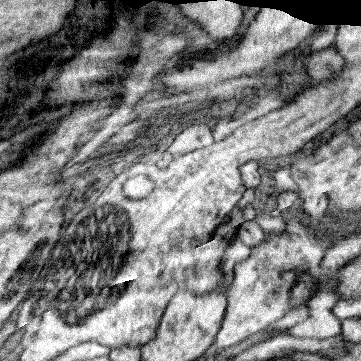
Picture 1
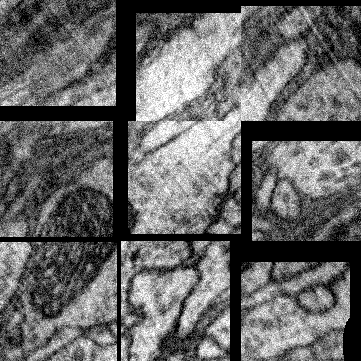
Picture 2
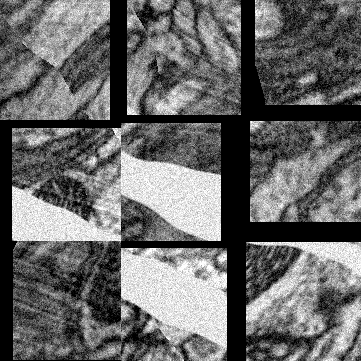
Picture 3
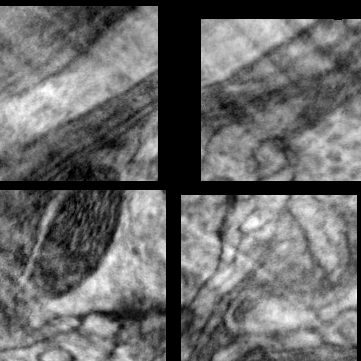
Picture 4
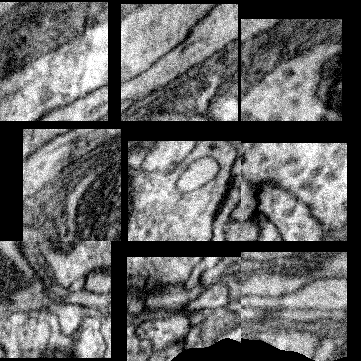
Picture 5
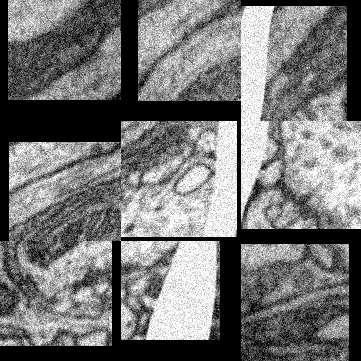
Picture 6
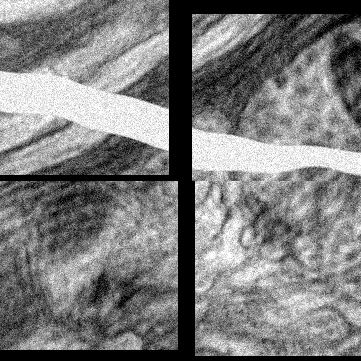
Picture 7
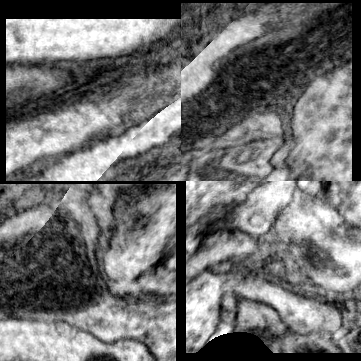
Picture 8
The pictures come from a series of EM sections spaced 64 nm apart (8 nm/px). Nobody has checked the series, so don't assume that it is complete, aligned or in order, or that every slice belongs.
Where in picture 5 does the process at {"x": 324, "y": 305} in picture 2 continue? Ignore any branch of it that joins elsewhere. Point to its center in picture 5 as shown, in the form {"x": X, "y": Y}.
{"x": 302, "y": 230}

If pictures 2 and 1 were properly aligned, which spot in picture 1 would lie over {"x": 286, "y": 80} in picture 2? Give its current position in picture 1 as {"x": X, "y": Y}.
{"x": 325, "y": 125}

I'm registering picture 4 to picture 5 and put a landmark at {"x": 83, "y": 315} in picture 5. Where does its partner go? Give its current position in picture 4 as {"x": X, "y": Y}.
{"x": 74, "y": 353}

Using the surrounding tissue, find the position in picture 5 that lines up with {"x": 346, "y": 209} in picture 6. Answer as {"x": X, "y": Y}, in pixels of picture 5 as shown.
{"x": 303, "y": 201}

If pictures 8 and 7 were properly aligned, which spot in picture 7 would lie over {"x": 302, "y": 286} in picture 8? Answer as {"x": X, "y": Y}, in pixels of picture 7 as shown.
{"x": 242, "y": 325}

